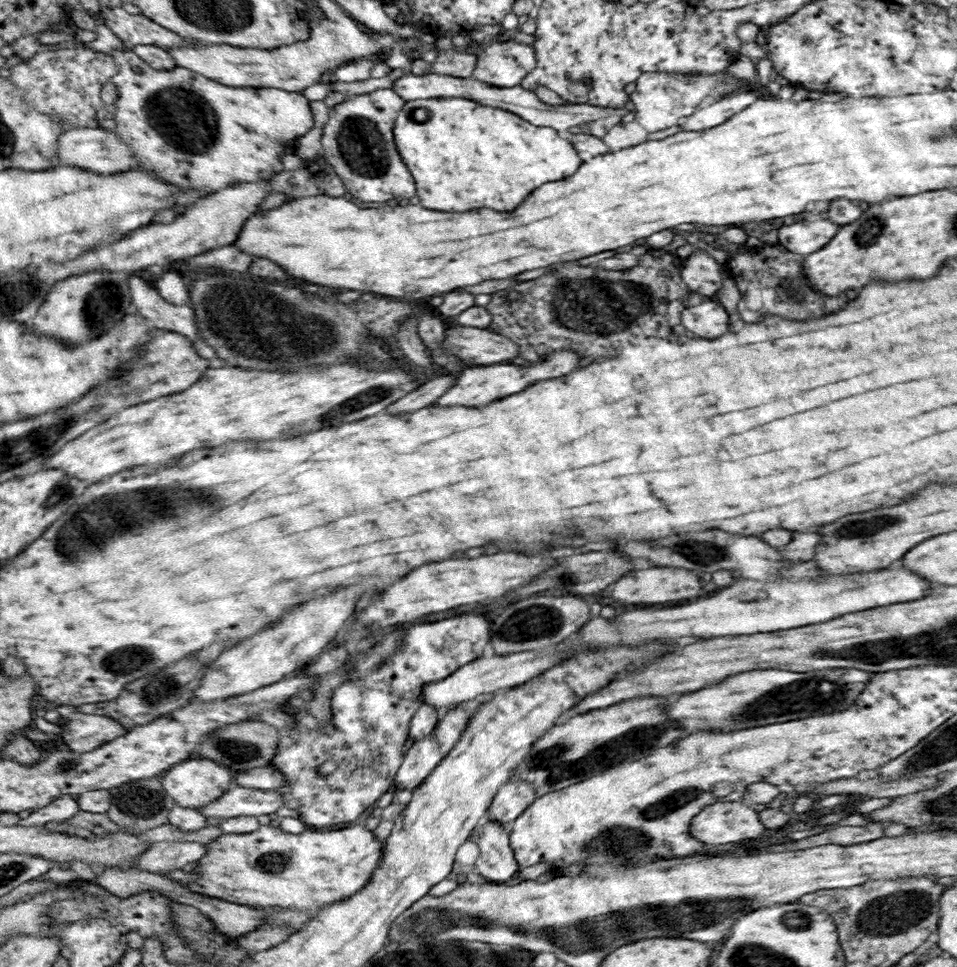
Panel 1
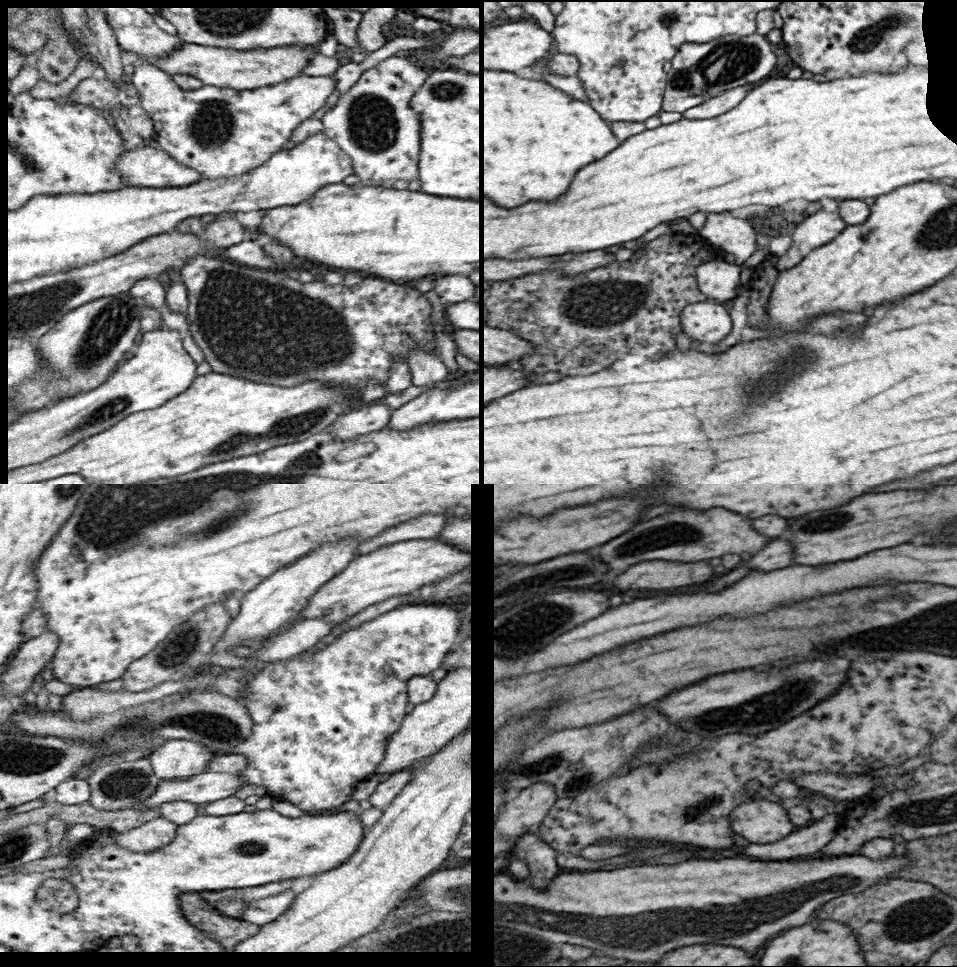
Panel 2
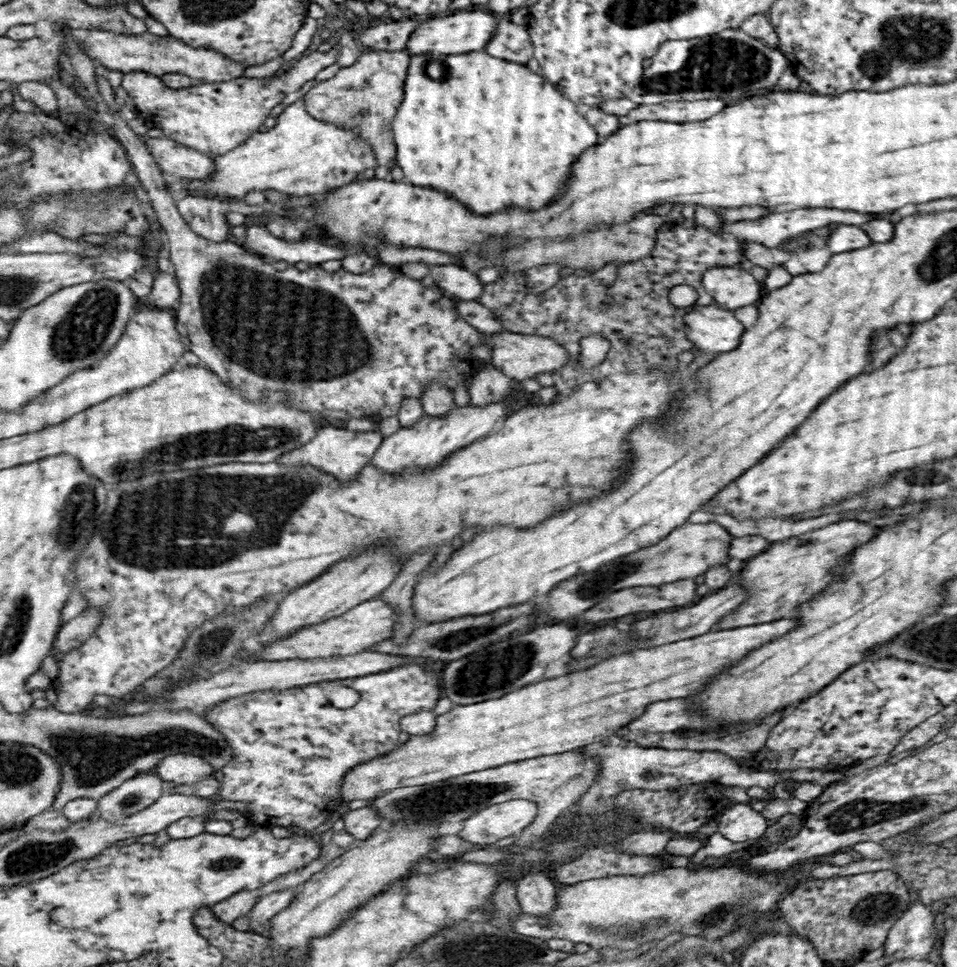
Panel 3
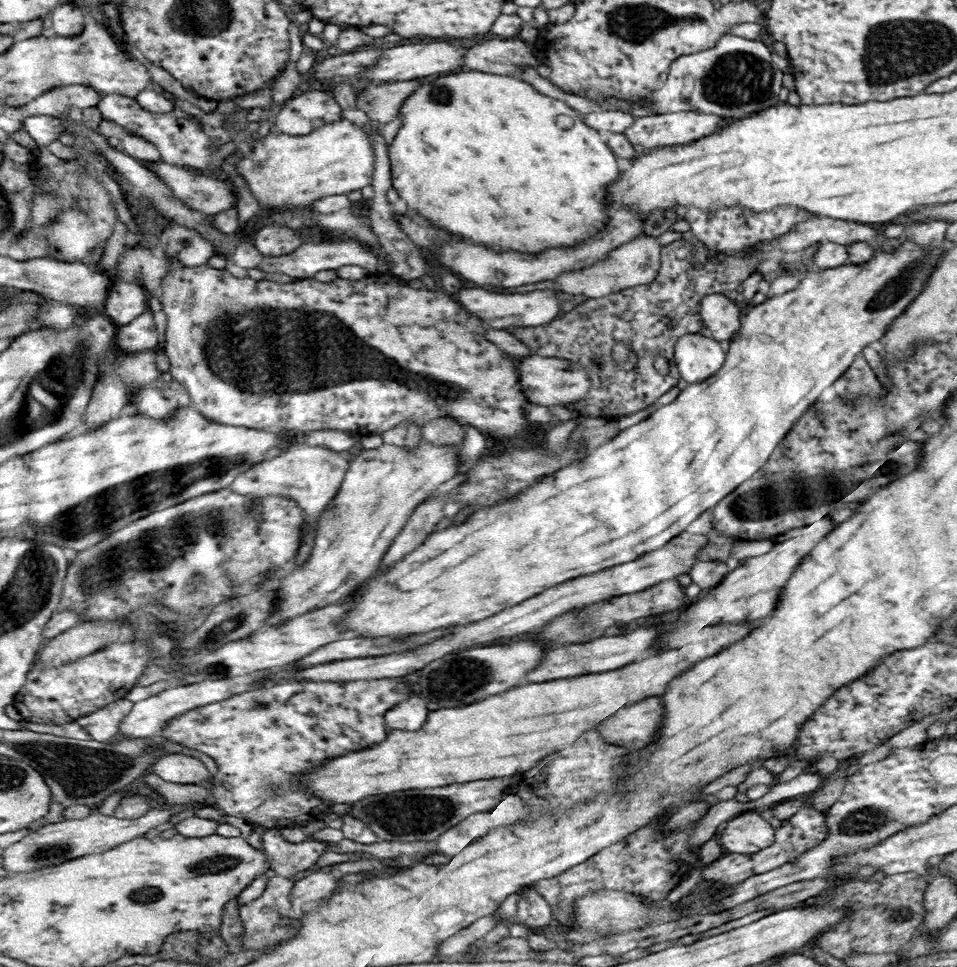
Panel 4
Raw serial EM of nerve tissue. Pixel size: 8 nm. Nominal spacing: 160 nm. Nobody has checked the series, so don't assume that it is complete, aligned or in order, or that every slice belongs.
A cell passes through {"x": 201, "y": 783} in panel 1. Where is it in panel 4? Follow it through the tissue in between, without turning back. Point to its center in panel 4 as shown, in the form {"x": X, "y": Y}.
{"x": 181, "y": 768}

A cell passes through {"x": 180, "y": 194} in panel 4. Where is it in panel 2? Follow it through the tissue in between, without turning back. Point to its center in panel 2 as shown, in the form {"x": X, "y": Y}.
{"x": 147, "y": 166}

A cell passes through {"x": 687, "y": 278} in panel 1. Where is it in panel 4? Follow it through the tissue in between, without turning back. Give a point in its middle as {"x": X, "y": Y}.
{"x": 721, "y": 318}

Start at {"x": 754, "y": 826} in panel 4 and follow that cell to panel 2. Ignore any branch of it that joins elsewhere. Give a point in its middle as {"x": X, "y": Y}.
{"x": 760, "y": 822}

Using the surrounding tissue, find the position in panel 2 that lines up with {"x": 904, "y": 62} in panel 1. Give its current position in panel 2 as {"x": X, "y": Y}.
{"x": 900, "y": 45}

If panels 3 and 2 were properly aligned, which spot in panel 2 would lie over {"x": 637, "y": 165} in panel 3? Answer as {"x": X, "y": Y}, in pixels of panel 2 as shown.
{"x": 656, "y": 172}

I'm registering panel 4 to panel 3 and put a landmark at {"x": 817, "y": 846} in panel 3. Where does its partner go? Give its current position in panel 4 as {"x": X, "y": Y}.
{"x": 836, "y": 850}

